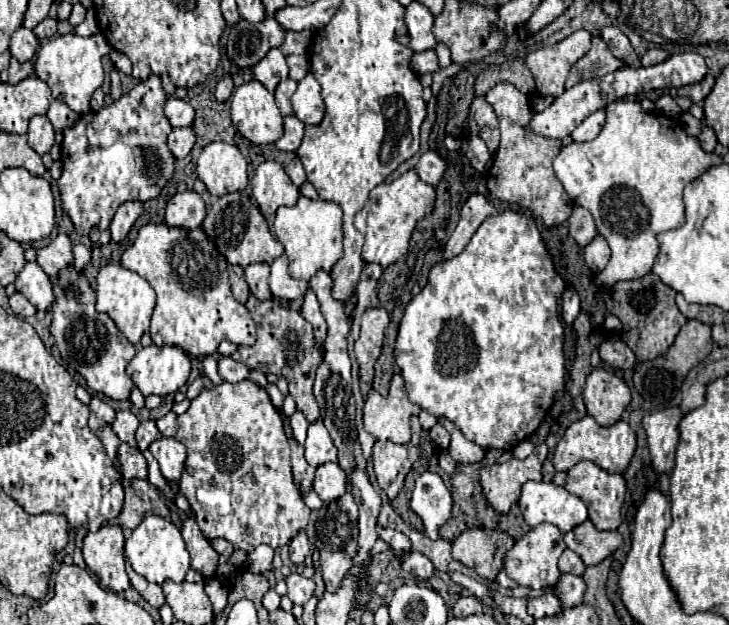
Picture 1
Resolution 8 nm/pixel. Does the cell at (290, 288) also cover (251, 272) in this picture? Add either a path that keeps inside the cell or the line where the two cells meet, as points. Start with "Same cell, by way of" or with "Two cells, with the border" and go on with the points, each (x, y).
Two cells, with the border (270, 265), (271, 274), (269, 279), (269, 287), (271, 293), (273, 294), (273, 299)

